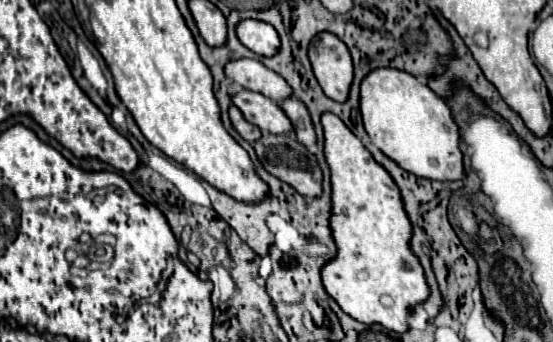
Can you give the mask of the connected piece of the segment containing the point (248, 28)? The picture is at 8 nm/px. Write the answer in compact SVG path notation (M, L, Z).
M252 18L240 20L236 28L236 36L246 48L250 48L260 56L274 56L276 50L280 48L278 32L262 20L252 20Z

